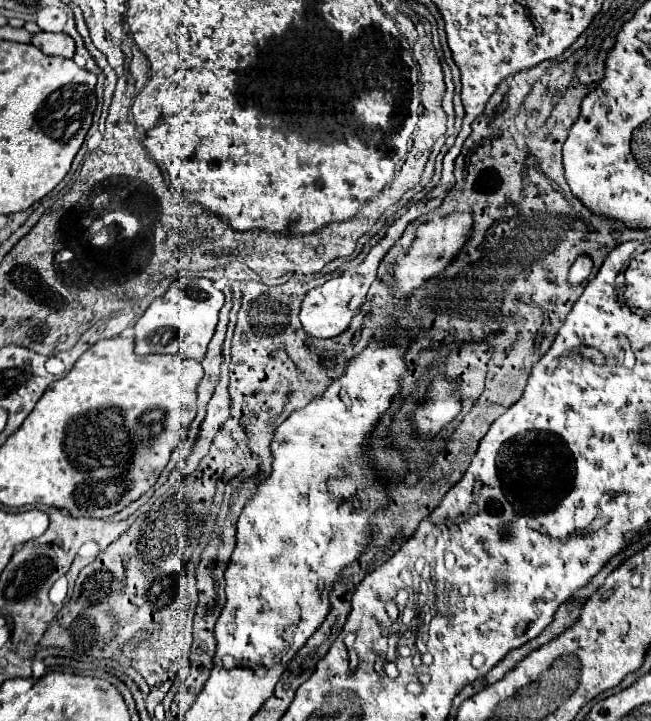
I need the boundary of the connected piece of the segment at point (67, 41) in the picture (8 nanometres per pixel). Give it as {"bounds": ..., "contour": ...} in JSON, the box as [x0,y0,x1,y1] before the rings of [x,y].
{"bounds":[31,32,75,58],"contour":[[[39,32],[31,40],[33,46],[37,46],[41,52],[51,54],[51,56],[63,56],[63,58],[73,58],[75,54],[75,42],[67,34],[49,34],[49,32]]]}

